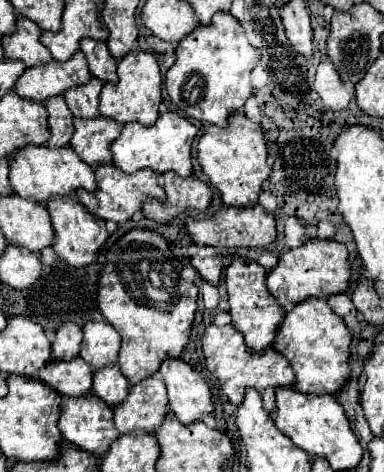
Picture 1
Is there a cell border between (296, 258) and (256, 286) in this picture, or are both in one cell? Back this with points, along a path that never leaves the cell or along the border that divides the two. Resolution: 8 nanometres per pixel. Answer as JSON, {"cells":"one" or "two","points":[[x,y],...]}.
{"cells":"two","points":[[268,271],[266,278],[268,290],[278,301],[278,304],[283,305],[287,310]]}

